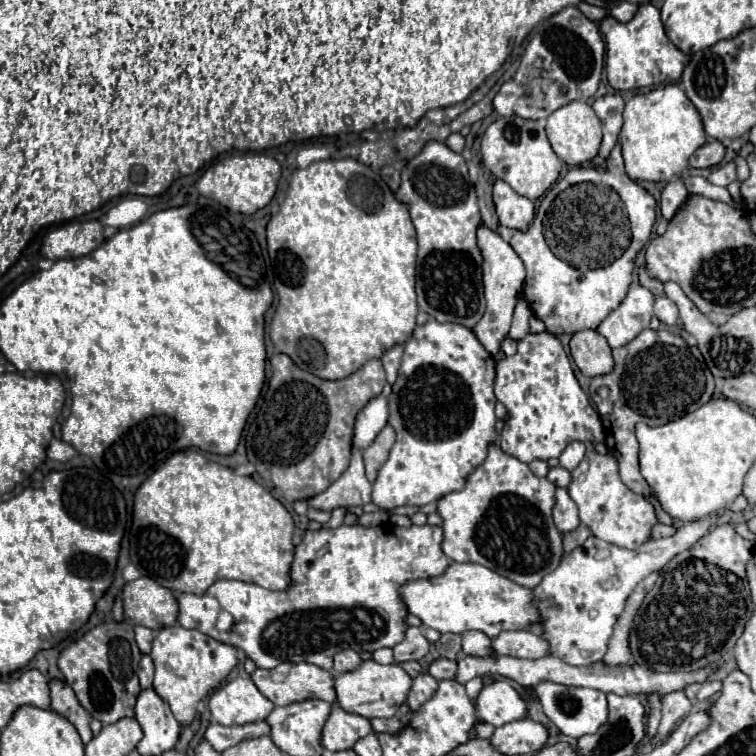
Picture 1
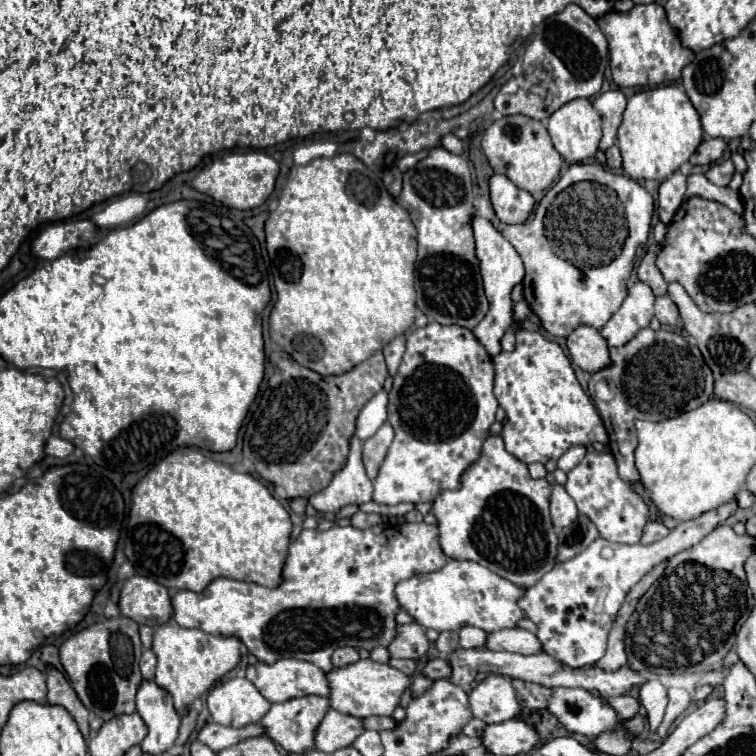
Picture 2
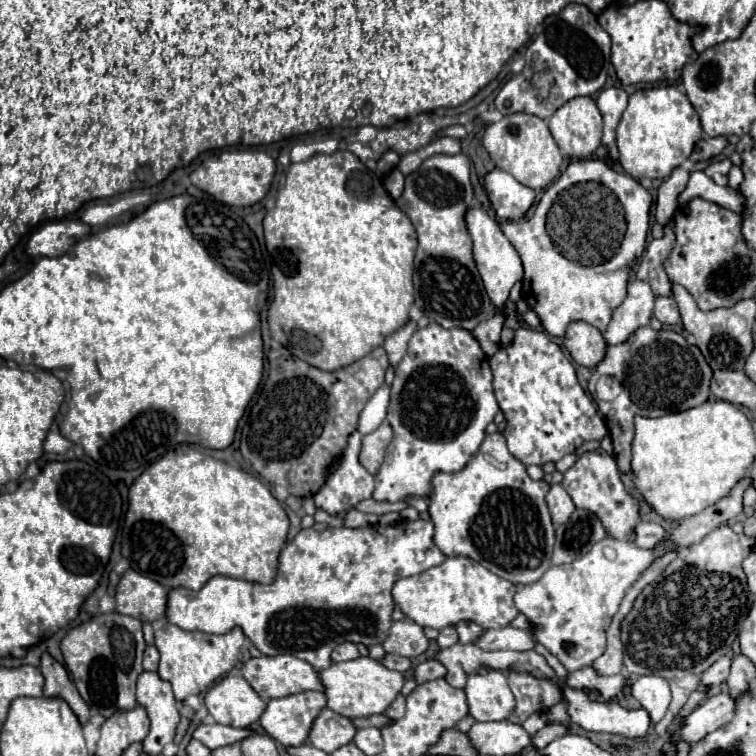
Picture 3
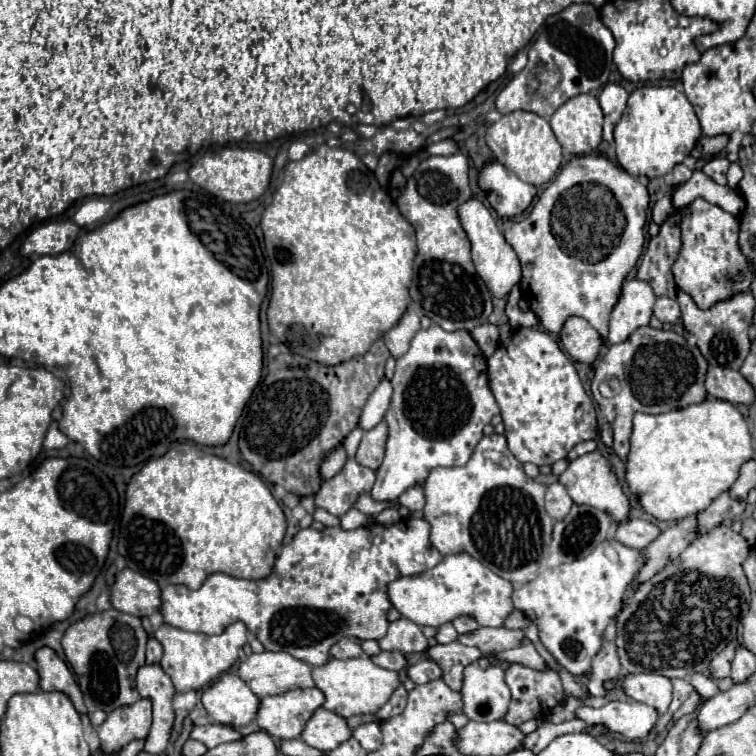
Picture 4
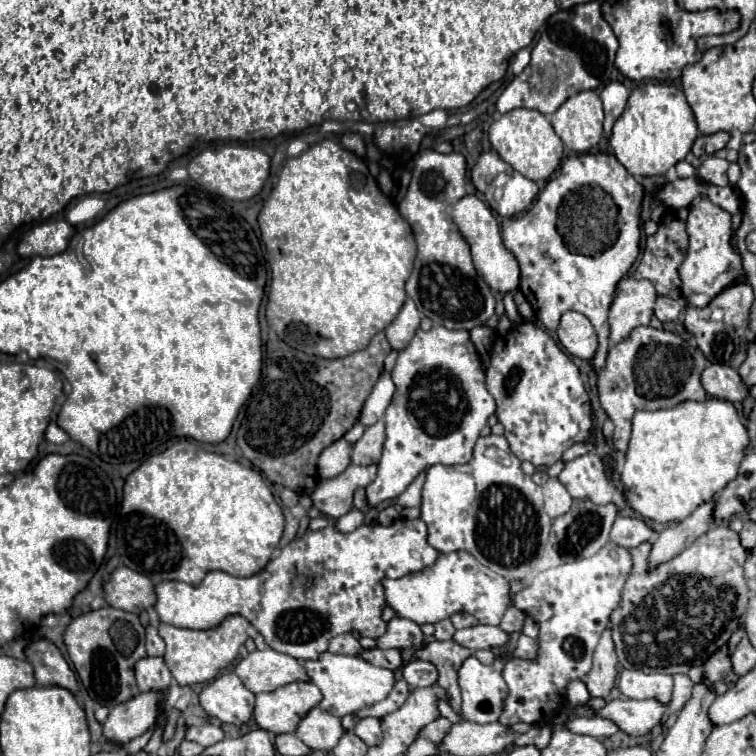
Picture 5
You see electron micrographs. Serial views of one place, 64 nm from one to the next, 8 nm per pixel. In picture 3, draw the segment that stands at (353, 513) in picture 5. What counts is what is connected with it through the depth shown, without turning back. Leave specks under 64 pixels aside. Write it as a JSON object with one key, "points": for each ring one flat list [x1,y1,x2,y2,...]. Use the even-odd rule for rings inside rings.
{"points":[[356,508,348,510,346,518,344,518,344,526,348,526,348,528,364,528,364,526,370,526,370,524,376,524,376,522,378,522,376,514,364,514]]}

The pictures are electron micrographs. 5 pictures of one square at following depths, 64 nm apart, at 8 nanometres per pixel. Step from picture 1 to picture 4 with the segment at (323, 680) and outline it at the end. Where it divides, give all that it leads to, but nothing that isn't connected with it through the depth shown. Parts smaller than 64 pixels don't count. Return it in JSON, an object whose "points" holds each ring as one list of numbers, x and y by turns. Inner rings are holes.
{"points":[[288,652,250,654,238,668,238,676,256,692,256,696,272,696,292,688,314,686,310,666]]}

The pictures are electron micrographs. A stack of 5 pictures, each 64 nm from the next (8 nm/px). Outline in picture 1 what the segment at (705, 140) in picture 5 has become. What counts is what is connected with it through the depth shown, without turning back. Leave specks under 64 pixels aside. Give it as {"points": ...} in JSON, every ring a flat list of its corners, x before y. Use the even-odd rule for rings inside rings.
{"points":[[708,140,704,146,700,146,692,156,690,156,690,166,692,168,710,168,720,164,724,158,724,144,718,140]]}

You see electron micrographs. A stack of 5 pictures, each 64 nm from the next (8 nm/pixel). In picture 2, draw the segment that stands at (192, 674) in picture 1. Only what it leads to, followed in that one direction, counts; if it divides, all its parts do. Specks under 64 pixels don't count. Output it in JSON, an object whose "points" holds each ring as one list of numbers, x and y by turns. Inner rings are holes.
{"points":[[174,620,158,626,152,644,152,650,158,656,154,680,172,694,178,714,184,714,186,706,194,698,208,692,218,678,222,678,240,662,240,644,242,642,236,636,212,636,202,630,186,630]]}

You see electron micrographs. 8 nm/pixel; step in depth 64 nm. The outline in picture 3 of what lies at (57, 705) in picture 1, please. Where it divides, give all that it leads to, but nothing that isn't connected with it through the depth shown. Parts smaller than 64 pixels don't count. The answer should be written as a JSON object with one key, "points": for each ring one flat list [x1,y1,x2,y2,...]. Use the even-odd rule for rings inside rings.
{"points":[[44,652,42,660,40,660,40,672,44,676,44,696,64,698,70,704,70,708,74,710,74,714,78,716,78,720,82,724,86,724,88,704,82,700,80,692,76,690,74,682,70,680,66,668,58,660,54,660,48,652]]}

